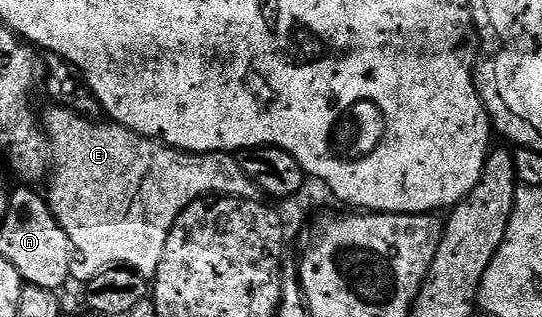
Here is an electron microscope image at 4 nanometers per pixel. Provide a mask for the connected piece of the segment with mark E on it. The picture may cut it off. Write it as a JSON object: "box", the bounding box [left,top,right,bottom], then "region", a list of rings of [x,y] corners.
{"box":[41,104,264,284],"region":[[[51,104],[48,107],[41,114],[41,125],[49,143],[51,182],[51,187],[45,190],[45,197],[57,224],[61,224],[65,236],[69,236],[71,249],[77,255],[78,261],[73,266],[74,281],[87,284],[112,267],[126,268],[147,280],[154,279],[157,264],[161,264],[161,256],[165,252],[165,240],[169,240],[169,232],[185,208],[208,196],[264,201],[263,190],[245,176],[239,167],[238,157],[230,153],[188,154],[185,150],[175,150],[153,138],[141,136],[118,122],[84,118],[64,106]]]}

